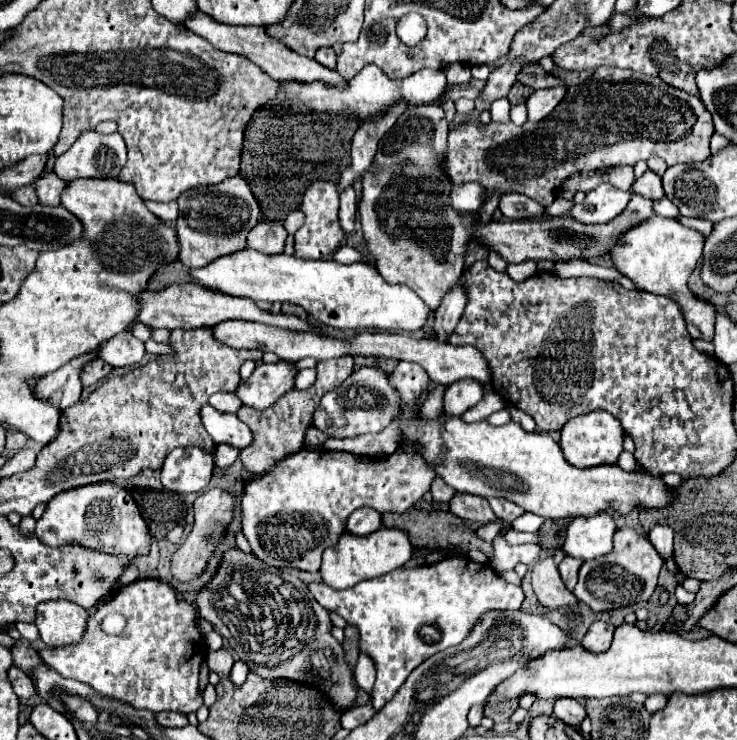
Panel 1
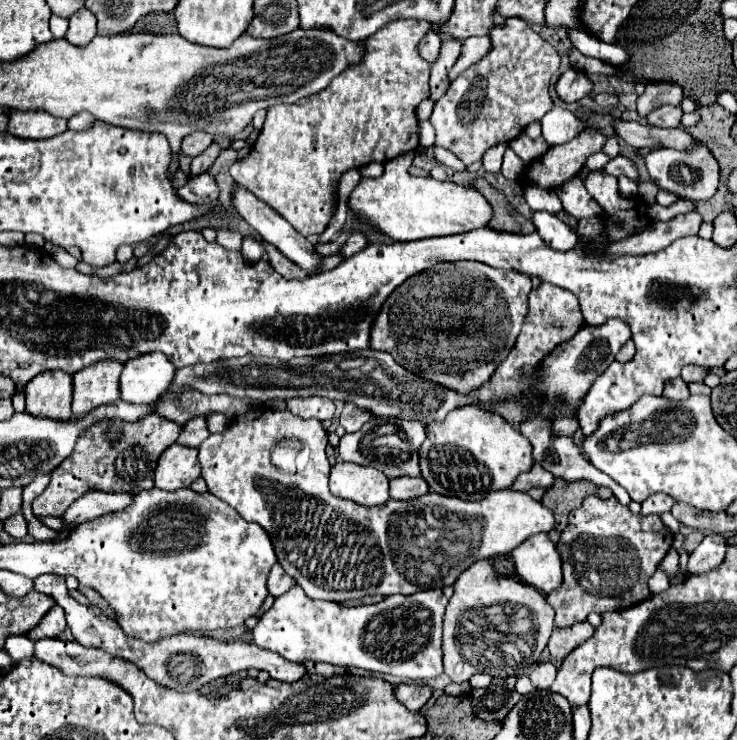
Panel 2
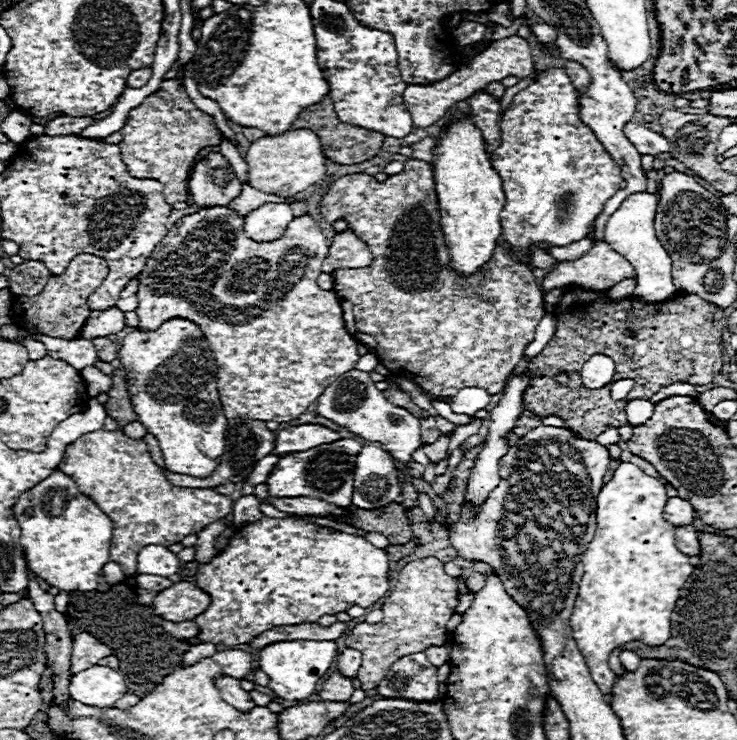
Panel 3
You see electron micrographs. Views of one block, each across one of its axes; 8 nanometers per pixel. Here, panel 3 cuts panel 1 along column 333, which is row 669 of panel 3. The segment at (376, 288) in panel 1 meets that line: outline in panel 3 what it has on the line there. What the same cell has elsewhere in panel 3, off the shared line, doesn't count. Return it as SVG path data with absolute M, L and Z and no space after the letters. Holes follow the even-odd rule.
M290 640L290 642L276 642L268 644L258 654L258 668L268 674L270 684L268 688L284 700L304 700L308 698L320 678L326 674L330 664L336 658L336 642L334 640Z

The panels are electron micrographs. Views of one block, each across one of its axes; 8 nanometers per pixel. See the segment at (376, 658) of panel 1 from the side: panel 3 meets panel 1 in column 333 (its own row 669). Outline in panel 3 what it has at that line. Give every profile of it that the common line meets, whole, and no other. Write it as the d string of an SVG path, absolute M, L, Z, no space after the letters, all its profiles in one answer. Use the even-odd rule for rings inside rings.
M620 462L620 466L614 470L612 480L604 484L596 496L596 532L582 556L584 576L580 580L574 612L570 616L570 628L576 646L584 656L584 662L592 672L592 680L604 694L608 694L614 684L614 672L608 668L608 654L614 648L632 640L640 640L648 646L660 646L670 638L672 608L680 596L684 582L694 570L694 566L688 562L688 556L682 554L674 544L676 528L662 518L666 500L668 496L664 484L644 474L630 462Z

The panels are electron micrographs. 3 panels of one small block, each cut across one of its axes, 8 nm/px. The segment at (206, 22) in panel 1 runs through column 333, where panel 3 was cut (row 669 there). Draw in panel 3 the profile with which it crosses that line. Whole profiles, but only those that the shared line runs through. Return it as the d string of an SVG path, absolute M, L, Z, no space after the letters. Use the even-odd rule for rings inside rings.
M80 632L74 636L74 646L72 646L72 658L70 658L70 672L82 672L86 668L92 668L98 664L98 660L110 656L112 650L98 642L94 636L88 632Z

